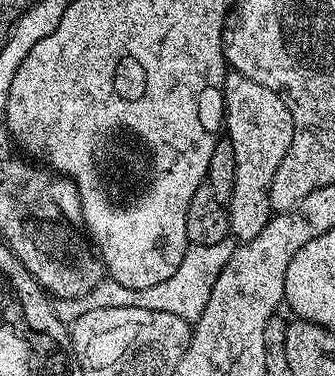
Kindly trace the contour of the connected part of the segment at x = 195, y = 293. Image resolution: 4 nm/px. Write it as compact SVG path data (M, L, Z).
M226 239L210 245L190 245L183 255L183 263L175 267L175 275L163 279L163 283L155 283L155 287L132 289L123 287L123 283L112 279L103 279L86 297L77 297L73 301L56 302L55 308L62 321L72 323L81 313L88 309L103 307L143 307L147 311L167 311L167 315L179 315L179 319L195 323L199 315L203 315L203 307L207 307L207 299L211 299L211 287L215 287L215 279L219 271L231 259L235 248L232 240Z

